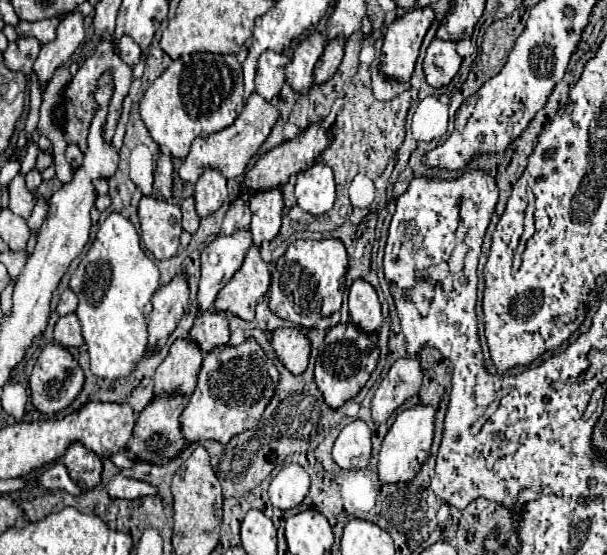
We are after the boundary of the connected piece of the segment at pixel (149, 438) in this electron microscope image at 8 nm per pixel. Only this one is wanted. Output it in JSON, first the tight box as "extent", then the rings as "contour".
{"extent":[129,397,187,463],"contour":[[[155,397],[137,417],[135,421],[135,429],[133,429],[133,441],[129,445],[129,451],[135,455],[135,459],[139,461],[147,461],[147,463],[161,463],[165,459],[173,459],[177,457],[183,447],[187,445],[185,437],[181,435],[179,429],[179,415],[183,413],[185,405],[187,405],[187,397]]]}

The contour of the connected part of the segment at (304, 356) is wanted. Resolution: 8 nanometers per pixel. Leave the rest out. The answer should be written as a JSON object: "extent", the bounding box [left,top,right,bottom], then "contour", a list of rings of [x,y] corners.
{"extent":[271,329,311,375],"contour":[[[275,329],[271,345],[279,361],[293,375],[299,375],[307,369],[311,349],[309,349],[309,339],[299,329]]]}

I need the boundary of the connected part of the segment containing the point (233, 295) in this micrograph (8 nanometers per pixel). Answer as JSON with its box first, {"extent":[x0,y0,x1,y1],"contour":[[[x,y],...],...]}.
{"extent":[215,245,269,321],"contour":[[[253,245],[241,269],[233,275],[233,279],[219,291],[215,299],[215,311],[231,313],[245,321],[255,319],[255,305],[269,291],[269,267],[259,255],[259,249]]]}

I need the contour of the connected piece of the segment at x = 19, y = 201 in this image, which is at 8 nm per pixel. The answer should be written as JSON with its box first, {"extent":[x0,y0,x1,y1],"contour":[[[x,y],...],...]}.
{"extent":[9,175,35,219],"contour":[[[17,175],[11,183],[9,183],[9,193],[11,193],[11,199],[9,199],[9,209],[27,219],[29,213],[33,211],[33,205],[35,205],[35,197],[27,191],[25,187],[25,181],[23,181],[23,175]]]}

